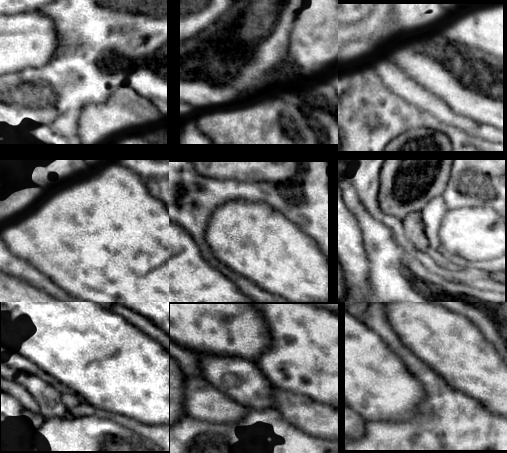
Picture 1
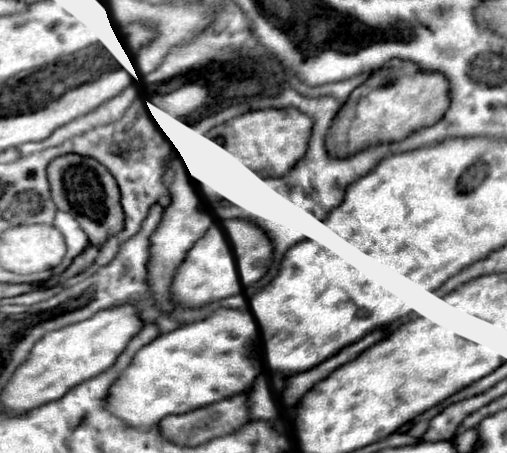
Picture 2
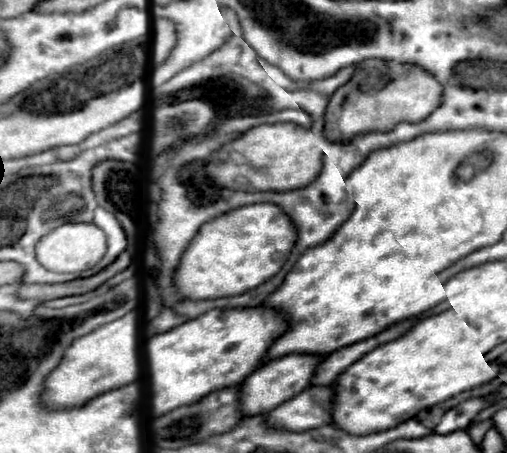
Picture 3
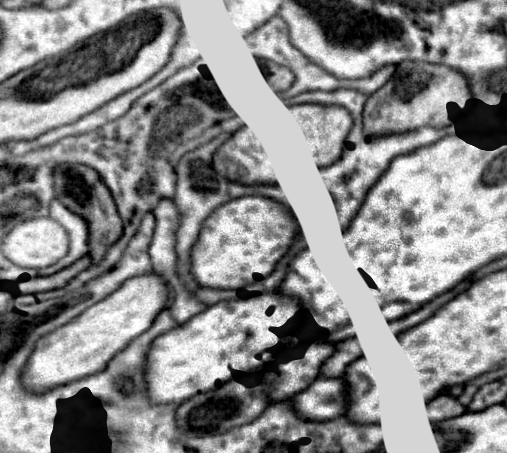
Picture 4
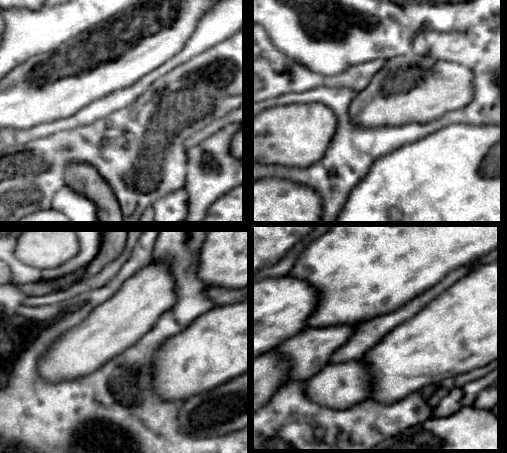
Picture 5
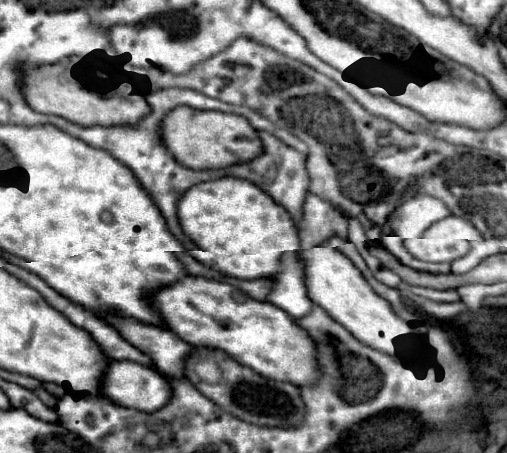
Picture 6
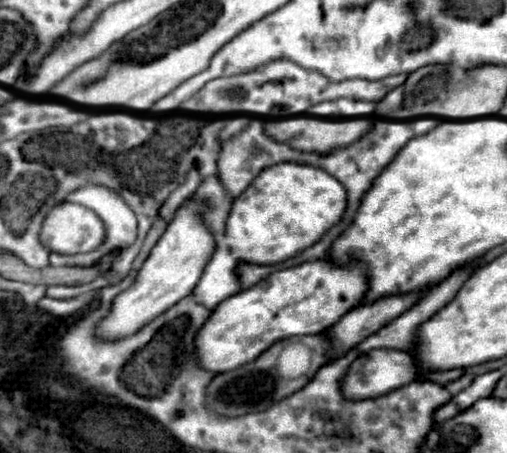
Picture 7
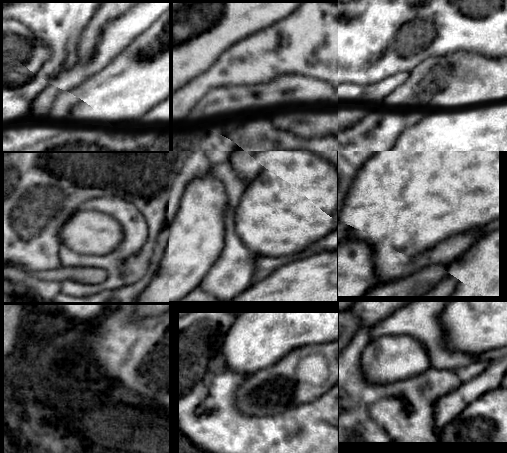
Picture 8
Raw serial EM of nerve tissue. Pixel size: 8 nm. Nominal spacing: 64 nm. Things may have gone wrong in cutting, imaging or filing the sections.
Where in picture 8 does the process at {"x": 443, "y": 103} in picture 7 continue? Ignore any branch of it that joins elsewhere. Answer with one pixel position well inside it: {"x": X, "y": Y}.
{"x": 440, "y": 91}

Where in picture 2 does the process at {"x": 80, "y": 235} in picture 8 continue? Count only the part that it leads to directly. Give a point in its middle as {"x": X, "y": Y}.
{"x": 26, "y": 250}

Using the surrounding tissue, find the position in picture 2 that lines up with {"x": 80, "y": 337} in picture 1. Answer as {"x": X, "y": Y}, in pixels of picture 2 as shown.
{"x": 402, "y": 368}

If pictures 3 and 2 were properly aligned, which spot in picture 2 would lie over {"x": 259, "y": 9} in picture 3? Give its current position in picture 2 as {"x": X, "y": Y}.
{"x": 284, "y": 8}

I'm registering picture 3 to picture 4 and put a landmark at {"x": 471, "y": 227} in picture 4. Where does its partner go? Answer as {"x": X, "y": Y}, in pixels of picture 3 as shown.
{"x": 454, "y": 218}

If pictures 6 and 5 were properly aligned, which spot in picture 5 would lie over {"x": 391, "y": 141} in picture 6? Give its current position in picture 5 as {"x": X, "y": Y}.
{"x": 111, "y": 135}

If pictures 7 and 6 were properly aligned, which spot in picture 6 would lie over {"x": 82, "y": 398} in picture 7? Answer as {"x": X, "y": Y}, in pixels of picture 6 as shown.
{"x": 417, "y": 404}

